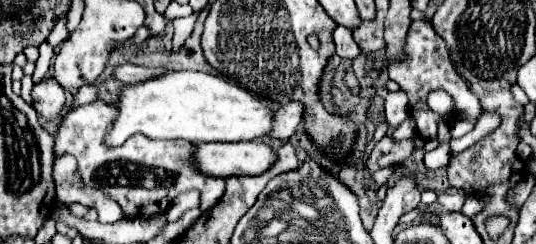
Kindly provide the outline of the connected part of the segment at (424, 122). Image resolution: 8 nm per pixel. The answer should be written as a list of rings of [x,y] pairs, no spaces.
[[[413,21],[411,23],[409,35],[407,35],[405,53],[407,53],[407,59],[403,63],[389,63],[387,71],[389,71],[389,79],[397,81],[401,85],[401,89],[407,91],[407,95],[409,95],[409,113],[417,121],[419,137],[423,137],[425,141],[435,139],[437,137],[437,123],[443,121],[443,117],[437,115],[437,113],[433,113],[427,107],[427,103],[425,103],[427,93],[431,89],[445,89],[455,99],[453,119],[459,119],[461,113],[467,113],[467,117],[471,121],[475,121],[481,115],[481,103],[479,103],[479,99],[467,89],[465,81],[457,75],[457,71],[455,71],[455,67],[453,67],[453,63],[449,59],[445,41],[435,33],[435,29],[431,27],[431,23],[427,23],[427,21]]]

